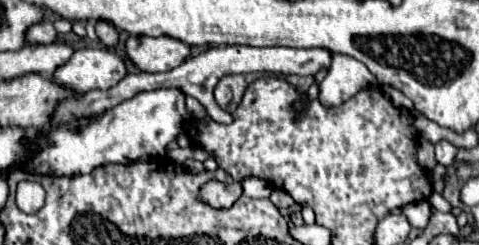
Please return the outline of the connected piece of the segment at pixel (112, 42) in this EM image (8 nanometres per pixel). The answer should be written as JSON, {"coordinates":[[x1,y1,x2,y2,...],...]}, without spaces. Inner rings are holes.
{"coordinates":[[97,21,95,31,97,31,99,41,101,41,105,47,115,47,115,45,117,45,119,33,117,33,117,29,115,29,111,23,107,23,107,21]]}

